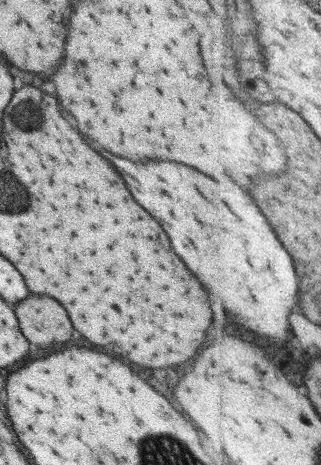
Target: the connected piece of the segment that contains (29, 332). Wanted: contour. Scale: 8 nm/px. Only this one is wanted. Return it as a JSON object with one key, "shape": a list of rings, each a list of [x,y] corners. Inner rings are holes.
{"shape":[[[28,295],[24,301],[16,303],[16,317],[20,321],[22,335],[42,347],[62,345],[72,339],[72,323],[66,309],[44,295]]]}

